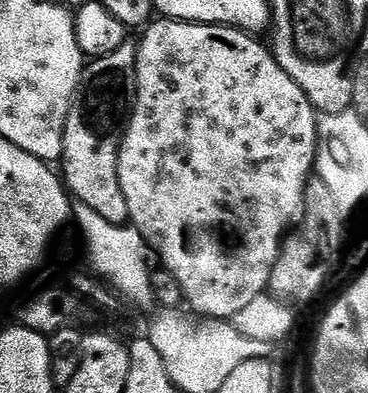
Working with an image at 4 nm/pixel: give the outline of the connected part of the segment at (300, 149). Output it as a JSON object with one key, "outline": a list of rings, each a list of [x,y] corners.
{"outline":[[[173,19],[158,20],[145,26],[141,34],[142,41],[137,42],[138,90],[134,96],[134,112],[130,114],[130,123],[126,127],[125,135],[122,136],[122,146],[118,152],[118,178],[124,199],[128,203],[129,224],[141,233],[151,250],[155,249],[158,252],[158,257],[166,264],[167,271],[178,280],[183,295],[190,300],[195,314],[200,313],[198,315],[206,319],[233,319],[240,311],[244,311],[244,307],[253,305],[257,297],[267,292],[269,276],[272,275],[273,265],[278,261],[283,238],[304,205],[306,181],[312,176],[312,170],[316,165],[320,117],[314,104],[292,79],[292,75],[288,75],[288,71],[280,67],[273,52],[267,46],[265,49],[255,34],[245,33],[243,29],[234,29],[230,25],[201,25],[199,21]]]}

